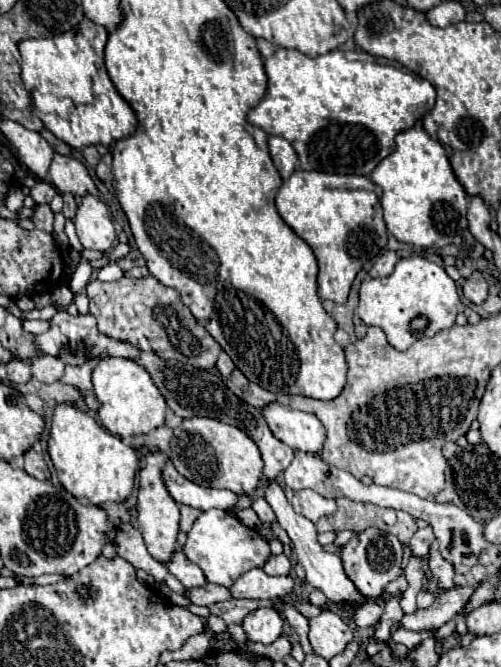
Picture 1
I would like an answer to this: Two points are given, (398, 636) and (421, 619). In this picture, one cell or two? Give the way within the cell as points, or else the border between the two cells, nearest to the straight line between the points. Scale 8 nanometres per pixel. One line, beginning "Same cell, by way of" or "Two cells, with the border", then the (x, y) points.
Two cells, with the border (402, 627), (413, 631), (435, 631)

